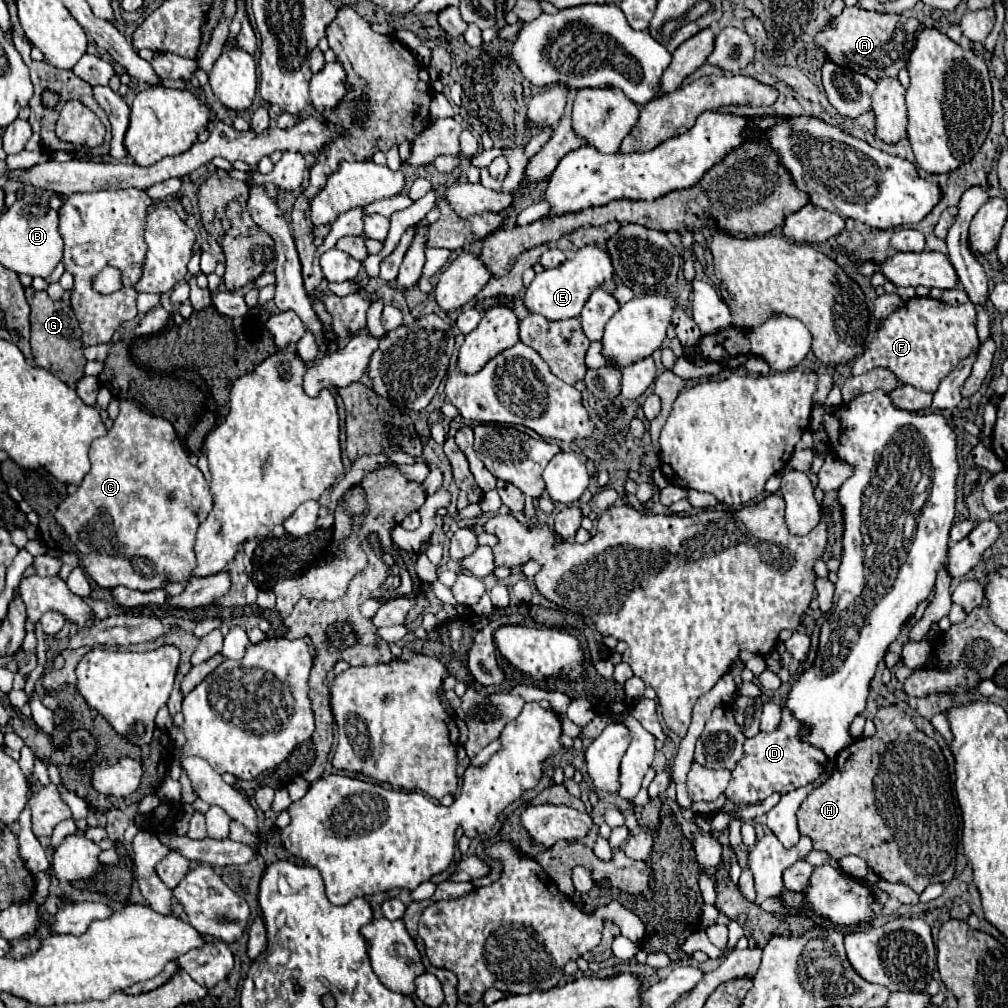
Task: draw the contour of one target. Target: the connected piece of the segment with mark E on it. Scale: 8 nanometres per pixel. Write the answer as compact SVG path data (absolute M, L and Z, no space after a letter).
M588 244L580 248L572 260L566 260L558 268L548 268L532 280L532 284L526 290L524 304L530 312L542 314L548 320L566 320L566 318L578 318L584 304L588 302L590 294L598 288L602 288L606 282L614 278L614 264L606 248L600 248L596 244Z

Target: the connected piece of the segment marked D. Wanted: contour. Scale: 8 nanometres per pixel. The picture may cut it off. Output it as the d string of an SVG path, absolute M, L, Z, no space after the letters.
M782 712L782 722L774 732L760 732L754 738L748 738L744 742L744 756L732 770L730 784L726 788L726 798L736 806L750 806L766 800L774 792L792 792L802 786L808 786L814 782L824 766L826 756L822 750L814 750L812 746L806 746L806 742L798 742L798 722L790 718L790 714Z

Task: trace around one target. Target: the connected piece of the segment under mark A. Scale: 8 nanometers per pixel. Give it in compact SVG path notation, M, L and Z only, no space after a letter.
M858 6L844 8L840 16L828 20L828 24L814 36L814 44L826 60L836 66L850 68L854 72L866 74L872 80L880 80L884 76L896 78L902 68L906 68L910 46L914 46L914 34L920 22L916 18L908 18L902 14L880 14L868 12Z

